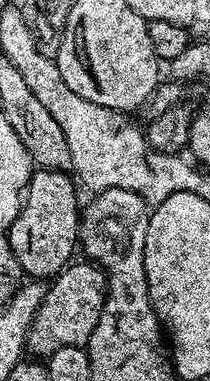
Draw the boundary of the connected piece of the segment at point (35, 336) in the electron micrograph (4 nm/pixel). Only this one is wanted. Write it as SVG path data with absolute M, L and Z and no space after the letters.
M78 259L61 269L49 282L44 299L32 319L32 327L26 336L26 349L35 358L49 359L60 347L85 346L100 319L100 311L106 302L106 275L97 265Z

